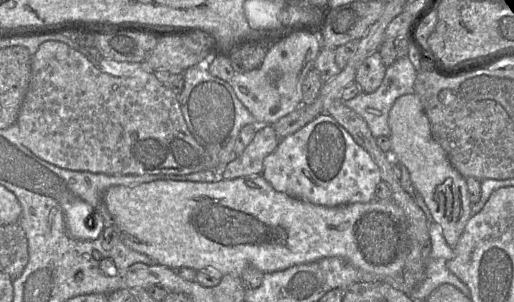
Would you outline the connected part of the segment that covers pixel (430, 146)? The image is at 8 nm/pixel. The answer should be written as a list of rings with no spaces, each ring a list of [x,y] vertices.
[[[415,93],[402,95],[395,100],[395,102],[394,102],[390,112],[389,112],[389,115],[388,115],[388,124],[389,124],[389,128],[390,128],[390,136],[389,137],[390,137],[390,142],[391,142],[391,157],[393,158],[393,168],[394,168],[394,160],[402,163],[407,168],[407,170],[410,173],[410,178],[411,178],[411,181],[413,183],[415,192],[419,193],[423,197],[427,207],[429,208],[429,210],[431,212],[433,220],[442,227],[443,236],[444,236],[446,242],[448,243],[448,245],[451,248],[455,248],[455,246],[456,246],[456,244],[457,244],[457,242],[458,242],[458,240],[459,240],[459,238],[460,238],[460,236],[461,236],[461,234],[465,228],[467,221],[471,217],[471,205],[472,205],[472,203],[469,200],[466,178],[464,178],[453,167],[453,165],[450,163],[448,156],[447,156],[446,152],[444,151],[444,149],[433,138],[432,133],[431,133],[429,119],[428,119],[427,115],[425,114],[425,111],[424,111],[424,108],[423,108],[423,105],[421,103],[420,98]]]

